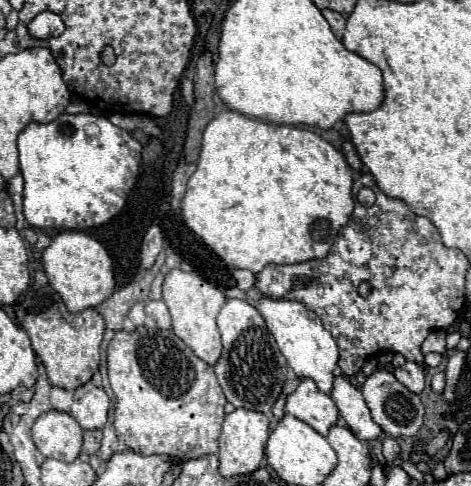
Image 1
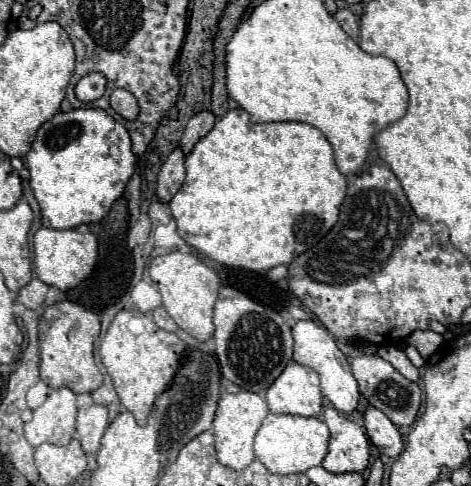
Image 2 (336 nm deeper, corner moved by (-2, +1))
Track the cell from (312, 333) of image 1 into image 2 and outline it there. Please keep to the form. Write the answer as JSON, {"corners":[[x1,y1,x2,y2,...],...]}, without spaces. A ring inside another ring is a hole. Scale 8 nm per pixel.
{"corners":[[305,319,305,321,295,323,293,339,295,339,293,361,317,371,319,377,321,377,321,393,333,403,333,407,337,411,351,413,359,403,359,387,357,387,357,381,355,381,353,373,351,373,351,365,349,365,347,357,337,347,335,337,321,323]]}

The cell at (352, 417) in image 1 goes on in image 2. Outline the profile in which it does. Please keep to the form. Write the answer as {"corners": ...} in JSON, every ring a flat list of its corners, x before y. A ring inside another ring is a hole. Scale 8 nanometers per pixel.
{"corners":[[371,405,367,407,363,417,365,417,367,437,371,439,371,443,377,445,379,451,385,455,399,455,403,449,403,439,397,427,389,421,389,417]]}

